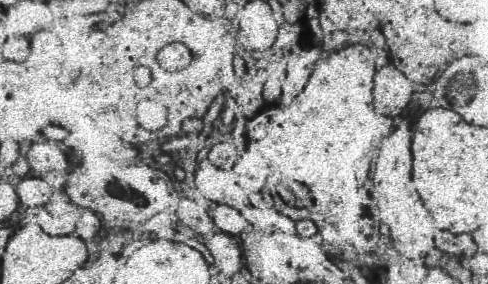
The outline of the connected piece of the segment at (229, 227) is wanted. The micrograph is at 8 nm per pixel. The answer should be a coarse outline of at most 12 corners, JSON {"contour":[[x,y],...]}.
{"contour":[[218,204],[210,210],[216,228],[240,236],[246,220],[238,210]]}

